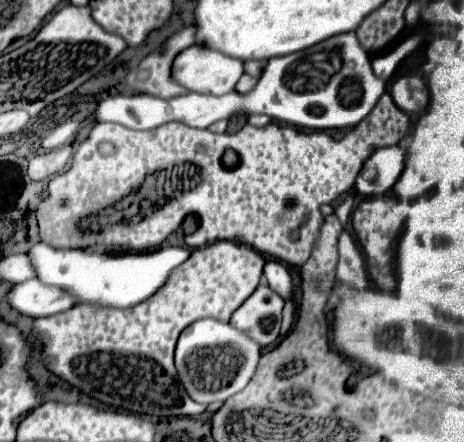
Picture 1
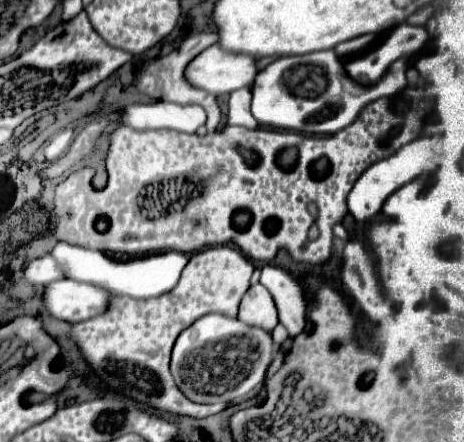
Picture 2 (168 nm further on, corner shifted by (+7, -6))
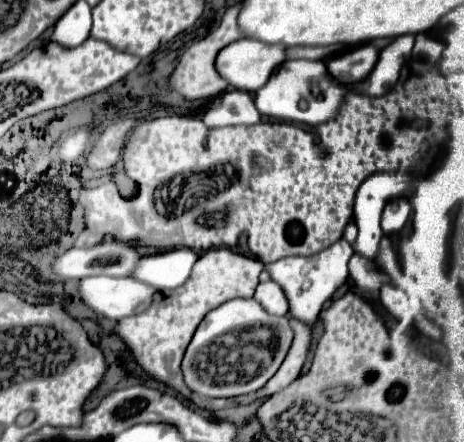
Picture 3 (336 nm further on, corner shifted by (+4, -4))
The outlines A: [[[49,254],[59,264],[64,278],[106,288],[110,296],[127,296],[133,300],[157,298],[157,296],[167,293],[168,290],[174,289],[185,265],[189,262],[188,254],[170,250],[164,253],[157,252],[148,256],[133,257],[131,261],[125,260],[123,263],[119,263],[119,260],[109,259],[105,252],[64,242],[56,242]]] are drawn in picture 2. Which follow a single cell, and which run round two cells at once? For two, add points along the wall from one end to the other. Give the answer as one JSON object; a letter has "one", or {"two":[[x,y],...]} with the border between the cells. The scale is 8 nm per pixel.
{"A":"one"}

